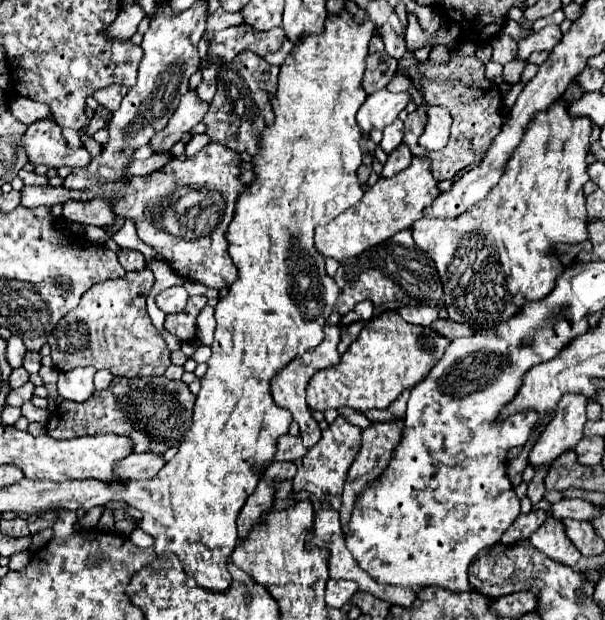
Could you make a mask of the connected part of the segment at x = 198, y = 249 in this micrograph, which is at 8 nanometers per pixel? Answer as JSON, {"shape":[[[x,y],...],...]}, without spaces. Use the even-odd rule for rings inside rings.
{"shape":[[[209,144],[183,162],[173,158],[153,174],[135,176],[103,186],[91,186],[87,190],[67,190],[61,186],[23,186],[21,206],[51,208],[55,204],[65,204],[67,200],[91,200],[97,196],[107,198],[113,204],[113,212],[119,218],[131,218],[137,226],[139,238],[149,244],[177,274],[181,274],[183,278],[189,276],[193,282],[221,290],[225,286],[231,286],[237,278],[237,266],[227,252],[229,244],[225,240],[225,232],[229,222],[233,220],[233,210],[239,194],[247,192],[249,188],[239,180],[241,164],[243,160],[237,152],[225,148],[223,144]],[[181,188],[193,188],[201,194],[201,200],[193,206],[193,212],[189,212],[189,216],[179,216],[179,220],[183,222],[181,234],[171,234],[165,226],[165,210],[177,202],[177,198],[181,196]]]}

